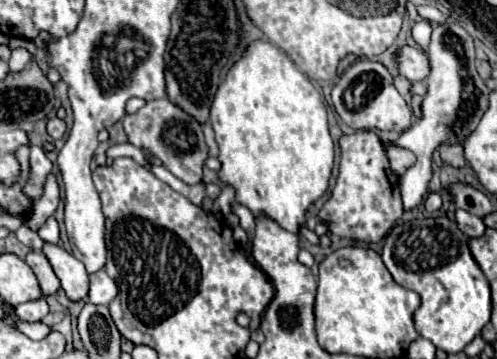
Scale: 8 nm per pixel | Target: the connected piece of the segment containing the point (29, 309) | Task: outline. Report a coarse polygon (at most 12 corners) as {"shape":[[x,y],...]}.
{"shape":[[44,298],[16,306],[16,314],[26,322],[38,322],[48,314]]}

